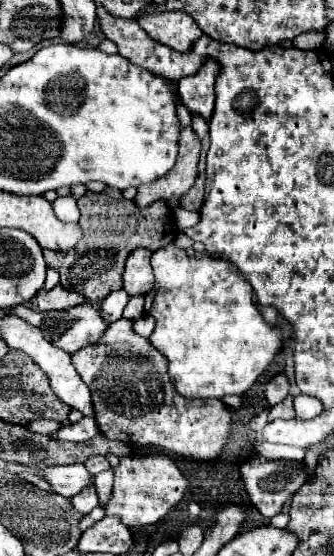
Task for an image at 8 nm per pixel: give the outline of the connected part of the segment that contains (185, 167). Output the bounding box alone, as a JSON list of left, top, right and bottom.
[135,126,201,208]

